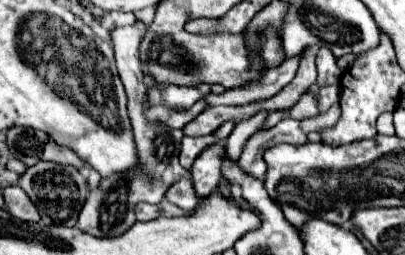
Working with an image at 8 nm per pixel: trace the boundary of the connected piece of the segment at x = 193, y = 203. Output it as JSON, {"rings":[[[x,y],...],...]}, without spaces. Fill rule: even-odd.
{"rings":[[[182,178],[178,180],[168,192],[166,192],[166,198],[176,204],[178,208],[186,210],[186,212],[192,212],[196,206],[198,206],[198,198],[196,198],[196,192],[192,190],[192,180],[190,178]]]}

